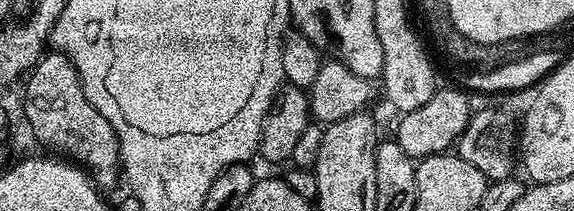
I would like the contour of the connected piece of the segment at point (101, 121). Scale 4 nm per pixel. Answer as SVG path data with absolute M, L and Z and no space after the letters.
M48 52L32 67L24 85L24 116L35 136L45 149L68 157L93 174L99 189L107 190L120 180L120 141L113 126L88 100L74 64L64 54Z

